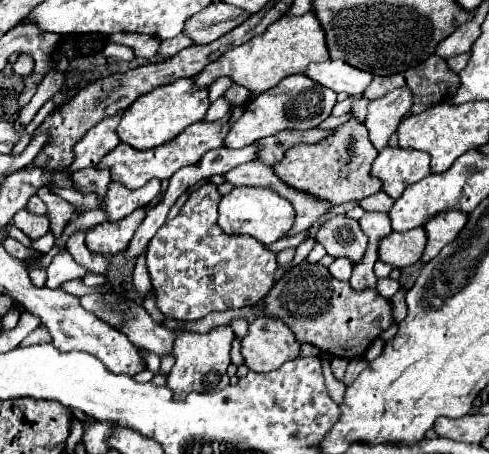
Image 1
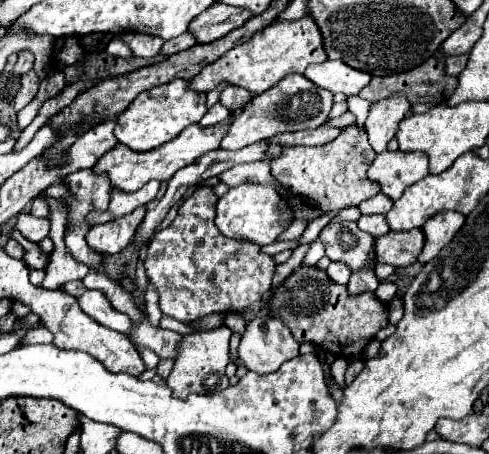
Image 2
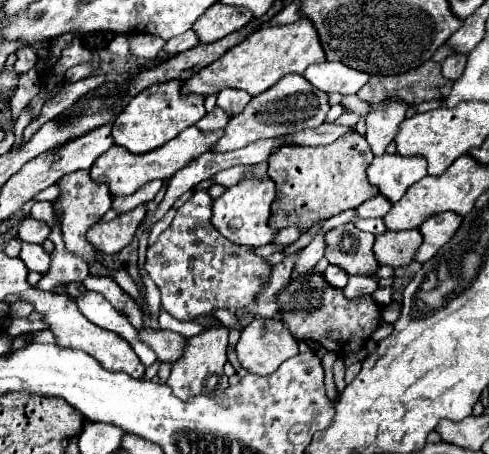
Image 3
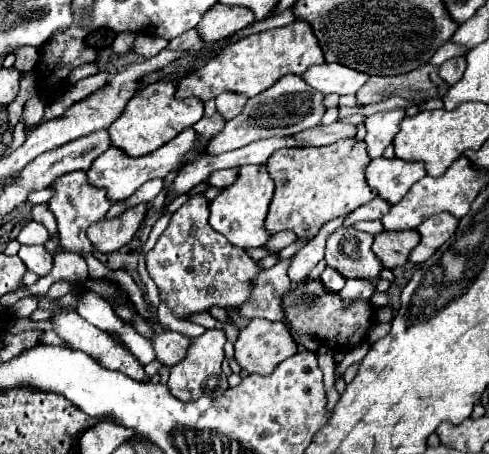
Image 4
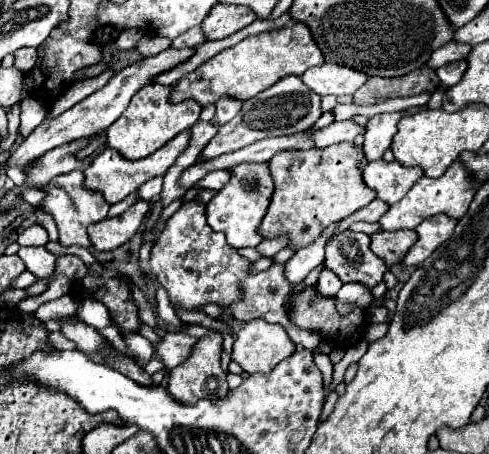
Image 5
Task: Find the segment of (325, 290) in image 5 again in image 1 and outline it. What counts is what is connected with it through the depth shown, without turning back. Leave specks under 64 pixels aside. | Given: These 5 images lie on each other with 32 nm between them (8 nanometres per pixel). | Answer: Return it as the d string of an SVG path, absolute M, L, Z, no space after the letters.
M336 258L332 264L330 264L330 270L332 270L332 276L336 276L338 280L348 280L350 274L352 274L352 260L348 258Z

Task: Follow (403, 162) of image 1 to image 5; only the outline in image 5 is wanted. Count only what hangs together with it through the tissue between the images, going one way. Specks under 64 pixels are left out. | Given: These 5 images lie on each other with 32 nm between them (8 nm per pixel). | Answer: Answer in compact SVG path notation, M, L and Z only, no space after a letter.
M374 160L364 168L364 182L368 188L376 190L376 198L384 200L386 204L396 204L422 176L422 168L404 166L398 160Z

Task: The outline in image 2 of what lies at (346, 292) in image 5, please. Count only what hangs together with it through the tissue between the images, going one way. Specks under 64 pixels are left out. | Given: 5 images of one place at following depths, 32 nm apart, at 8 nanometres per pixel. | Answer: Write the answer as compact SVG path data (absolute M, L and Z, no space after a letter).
M374 250L370 252L370 258L368 258L368 262L360 268L360 270L356 270L356 272L352 272L352 276L350 276L350 282L348 282L348 288L352 290L352 294L360 294L360 292L374 292L376 290L376 286L378 286L378 278L374 276L374 260L376 260L376 254L374 254Z

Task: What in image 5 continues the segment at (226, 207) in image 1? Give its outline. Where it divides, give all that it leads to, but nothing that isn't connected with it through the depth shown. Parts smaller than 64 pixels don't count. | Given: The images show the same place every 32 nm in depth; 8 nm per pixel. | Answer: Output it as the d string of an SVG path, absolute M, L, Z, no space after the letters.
M240 164L232 170L232 180L216 192L208 202L208 224L216 232L224 232L232 248L256 248L264 242L264 236L258 232L262 218L268 210L270 198L274 192L274 182L268 172L268 164Z

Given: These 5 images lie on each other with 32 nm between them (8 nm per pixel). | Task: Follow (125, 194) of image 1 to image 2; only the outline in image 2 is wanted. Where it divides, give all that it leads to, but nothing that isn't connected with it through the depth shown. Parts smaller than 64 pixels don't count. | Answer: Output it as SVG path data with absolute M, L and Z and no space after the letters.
M148 182L144 188L136 190L136 192L124 192L118 188L110 190L110 204L108 204L108 212L112 214L112 218L120 218L130 214L132 210L136 210L138 206L146 206L148 202L152 202L156 198L160 190L160 182Z

